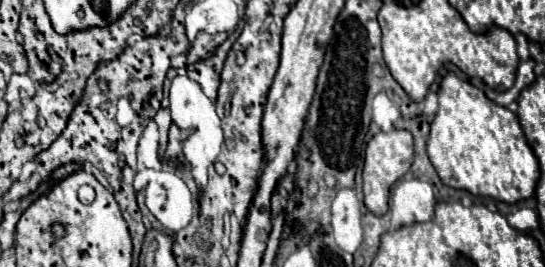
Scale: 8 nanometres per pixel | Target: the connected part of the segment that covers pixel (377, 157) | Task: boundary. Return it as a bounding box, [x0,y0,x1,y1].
[362,130,414,216]

